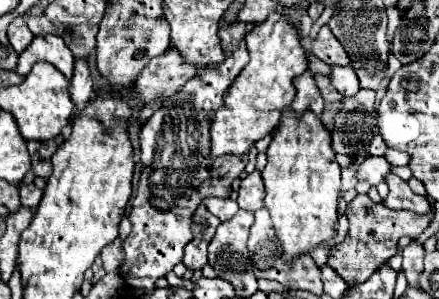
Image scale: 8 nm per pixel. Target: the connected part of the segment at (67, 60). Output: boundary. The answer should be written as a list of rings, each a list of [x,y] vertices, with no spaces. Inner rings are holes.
[[[46,35],[46,37],[34,37],[34,41],[28,45],[24,53],[20,53],[16,73],[26,75],[34,63],[38,61],[48,61],[52,63],[66,79],[72,77],[74,71],[74,57],[70,49],[66,47],[64,39],[58,35]]]

